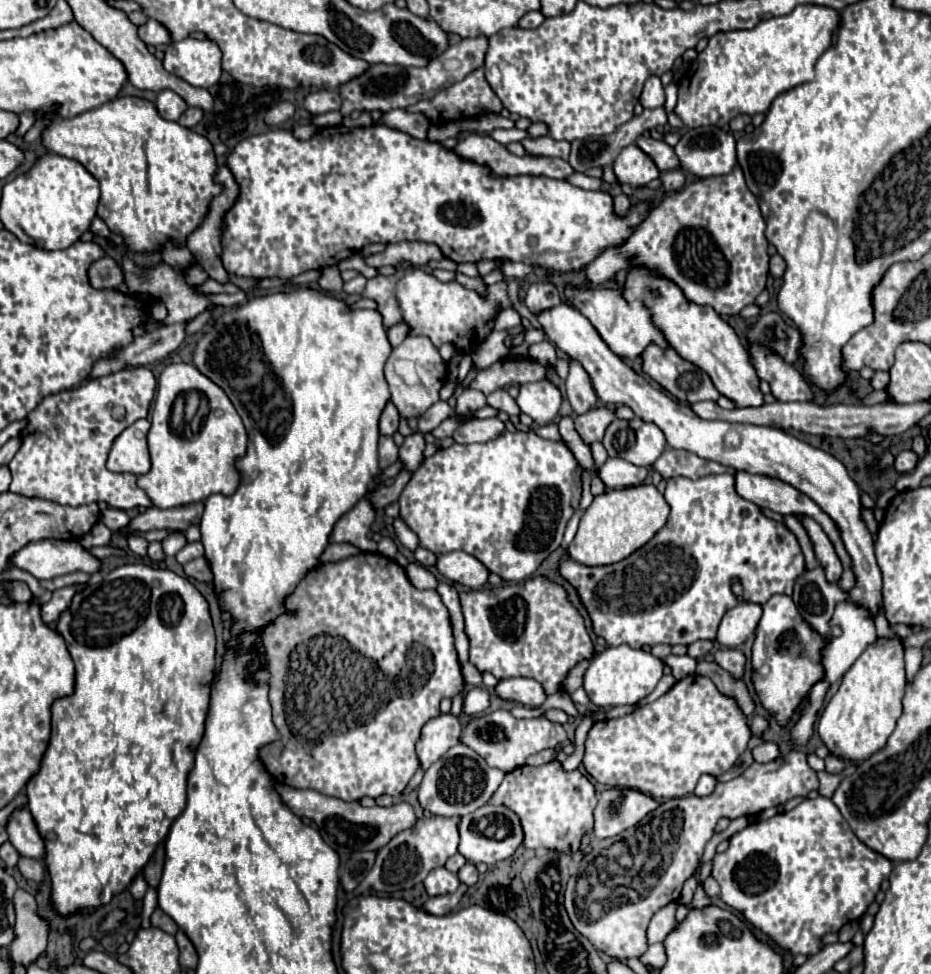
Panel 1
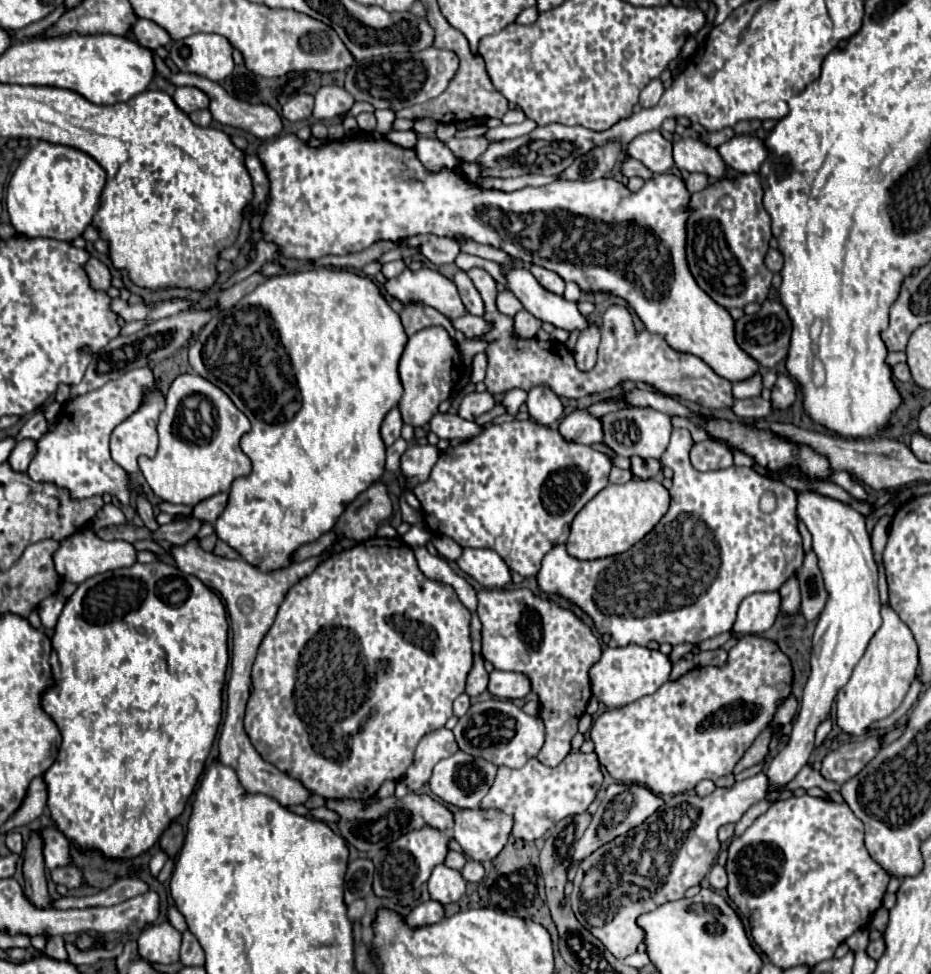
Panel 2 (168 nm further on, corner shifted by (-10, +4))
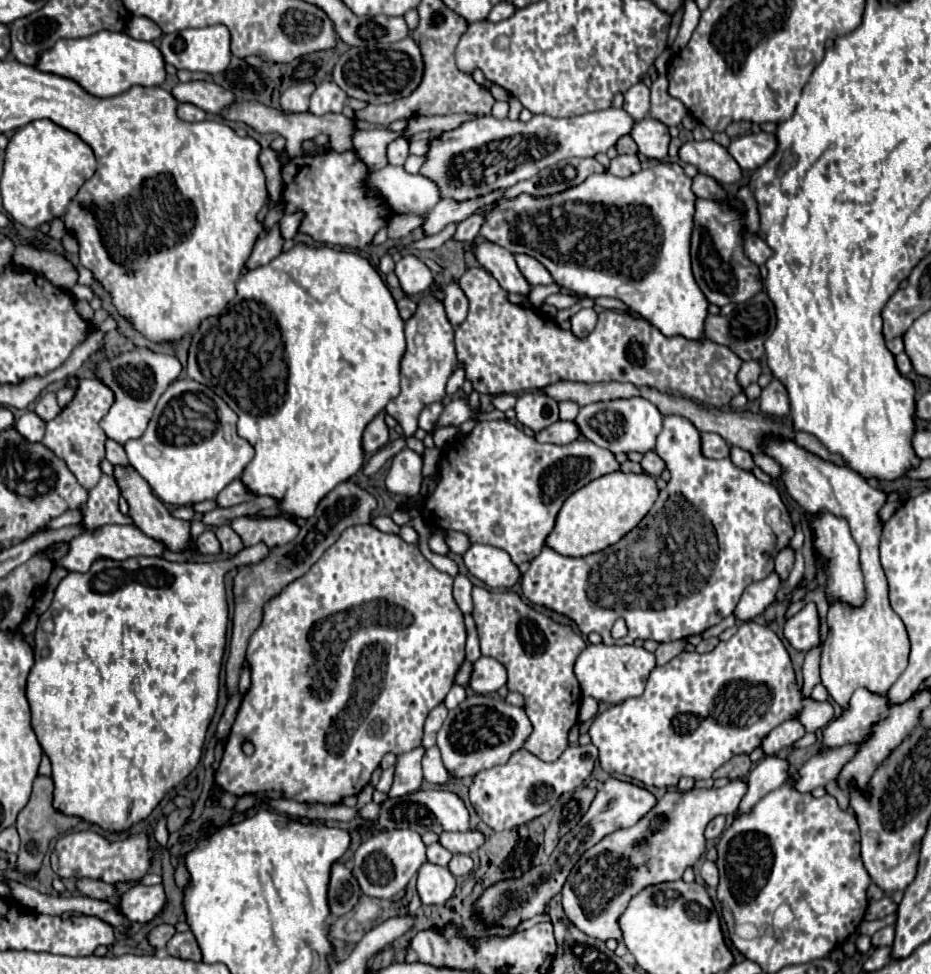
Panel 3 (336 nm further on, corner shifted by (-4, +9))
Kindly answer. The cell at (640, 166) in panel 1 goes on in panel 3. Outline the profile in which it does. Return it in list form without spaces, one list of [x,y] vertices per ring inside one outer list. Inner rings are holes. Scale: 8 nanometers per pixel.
[[[643,118],[639,120],[633,130],[631,138],[635,140],[639,152],[647,156],[649,160],[665,160],[667,148],[669,148],[669,130],[665,124],[661,124],[655,118]]]

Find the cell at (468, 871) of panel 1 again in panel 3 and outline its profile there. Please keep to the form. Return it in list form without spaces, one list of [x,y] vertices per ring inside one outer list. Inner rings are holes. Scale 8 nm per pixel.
[[[455,854],[449,862],[449,870],[453,876],[465,876],[469,874],[473,868],[473,860],[471,856],[463,856],[463,854]]]

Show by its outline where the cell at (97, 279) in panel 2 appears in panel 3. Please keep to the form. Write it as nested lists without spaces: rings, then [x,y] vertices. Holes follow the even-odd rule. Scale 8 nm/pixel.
[[[17,246],[13,252],[13,262],[45,276],[57,288],[63,288],[63,290],[71,290],[79,278],[79,272],[71,264],[71,260],[67,260],[65,256],[61,256],[57,252],[49,252],[49,250]]]

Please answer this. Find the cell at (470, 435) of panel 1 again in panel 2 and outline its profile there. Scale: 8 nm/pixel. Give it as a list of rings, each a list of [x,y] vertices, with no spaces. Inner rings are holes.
[[[435,413],[429,421],[429,427],[439,439],[471,439],[483,431],[483,427],[477,423],[463,421],[459,415],[451,413]]]

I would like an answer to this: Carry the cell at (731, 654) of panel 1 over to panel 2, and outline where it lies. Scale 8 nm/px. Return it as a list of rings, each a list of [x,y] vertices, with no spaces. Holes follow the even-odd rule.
[[[743,635],[739,643],[729,649],[729,657],[723,667],[695,667],[683,677],[663,683],[653,695],[625,707],[605,711],[597,717],[591,727],[595,753],[599,755],[599,763],[617,781],[645,785],[655,795],[691,791],[703,779],[717,781],[733,771],[735,763],[743,757],[759,733],[771,725],[777,707],[791,695],[791,681],[791,661],[775,641],[759,635]]]

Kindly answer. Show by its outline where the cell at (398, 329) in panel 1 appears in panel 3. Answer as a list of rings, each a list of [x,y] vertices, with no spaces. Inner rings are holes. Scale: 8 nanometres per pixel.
[[[403,298],[403,300],[399,300],[397,306],[399,306],[399,314],[401,314],[403,320],[409,320],[409,318],[413,316],[413,312],[417,310],[417,304],[415,304],[411,298]]]

